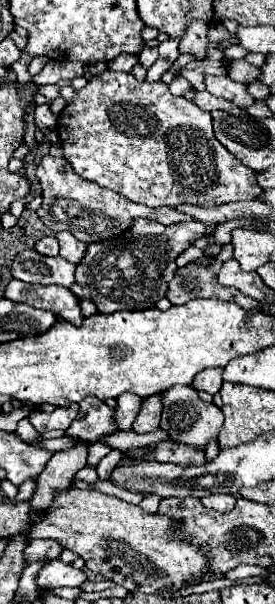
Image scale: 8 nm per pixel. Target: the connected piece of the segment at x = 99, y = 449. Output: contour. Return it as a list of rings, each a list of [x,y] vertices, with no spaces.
[[[95,442],[95,444],[89,444],[89,456],[87,456],[87,466],[97,466],[97,462],[111,452],[111,446],[105,444],[105,442]]]

